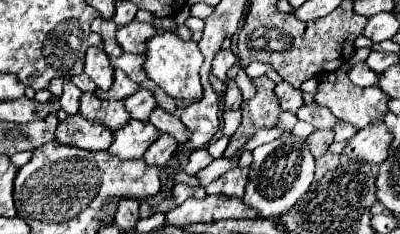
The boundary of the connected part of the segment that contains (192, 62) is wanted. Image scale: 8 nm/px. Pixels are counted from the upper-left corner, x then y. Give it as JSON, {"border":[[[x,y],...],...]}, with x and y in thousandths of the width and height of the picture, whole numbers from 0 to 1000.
{"border":[[[438,137],[388,145],[368,179],[368,248],[358,299],[368,333],[383,342],[398,376],[408,376],[428,419],[453,419],[473,436],[508,419],[508,368],[498,333],[503,274],[508,274],[508,231],[498,214],[498,188],[483,171],[453,171]]]}

